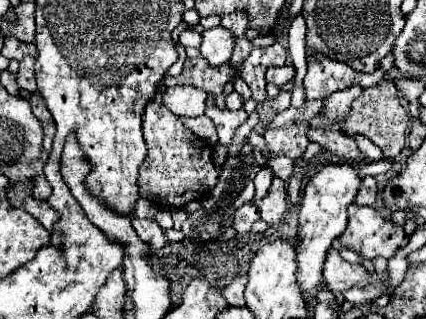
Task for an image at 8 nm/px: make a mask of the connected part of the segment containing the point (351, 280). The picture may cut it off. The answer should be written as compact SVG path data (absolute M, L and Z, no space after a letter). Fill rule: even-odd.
M330 249L324 263L324 281L334 293L350 287L364 289L370 285L370 273L364 265L352 265L344 261L336 249Z

